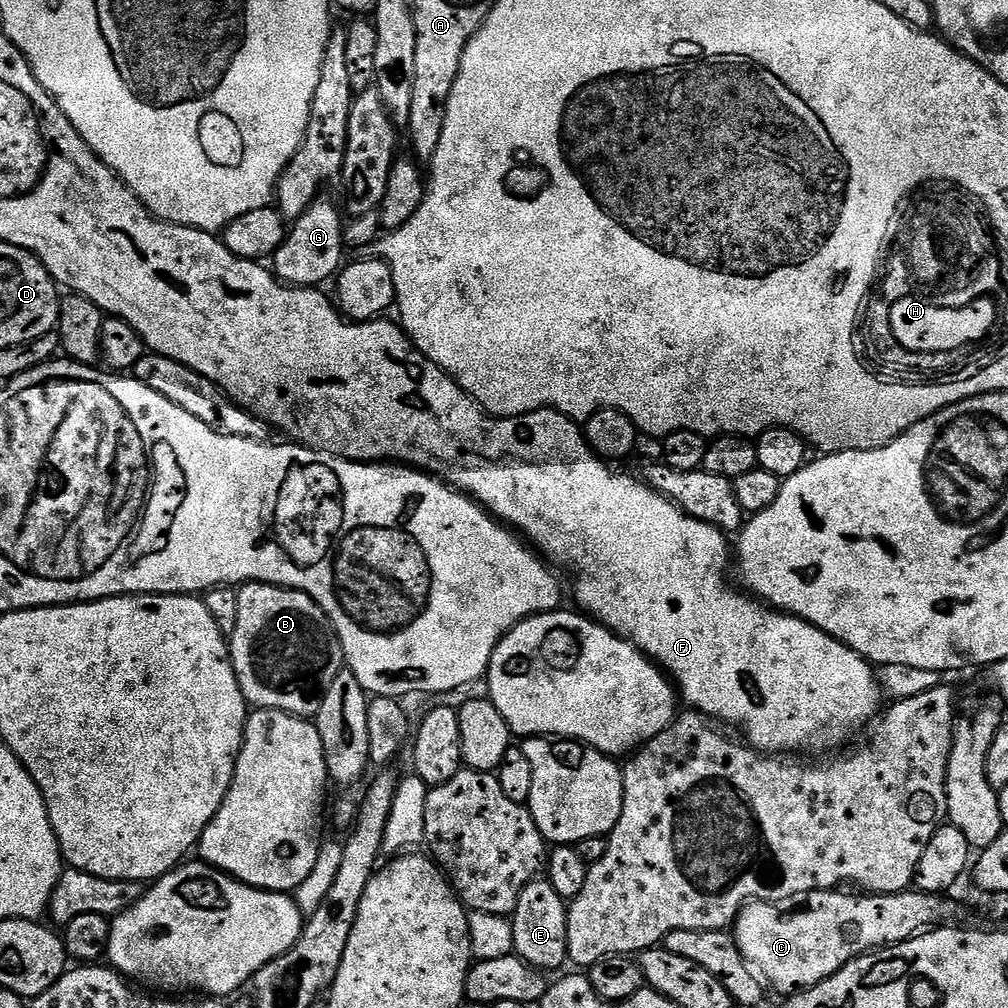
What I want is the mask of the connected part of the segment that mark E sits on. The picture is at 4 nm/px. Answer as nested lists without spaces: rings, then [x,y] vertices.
[[[537,878],[527,884],[518,898],[518,906],[511,916],[513,951],[521,960],[543,972],[558,969],[568,960],[568,909],[561,897],[546,878]]]

